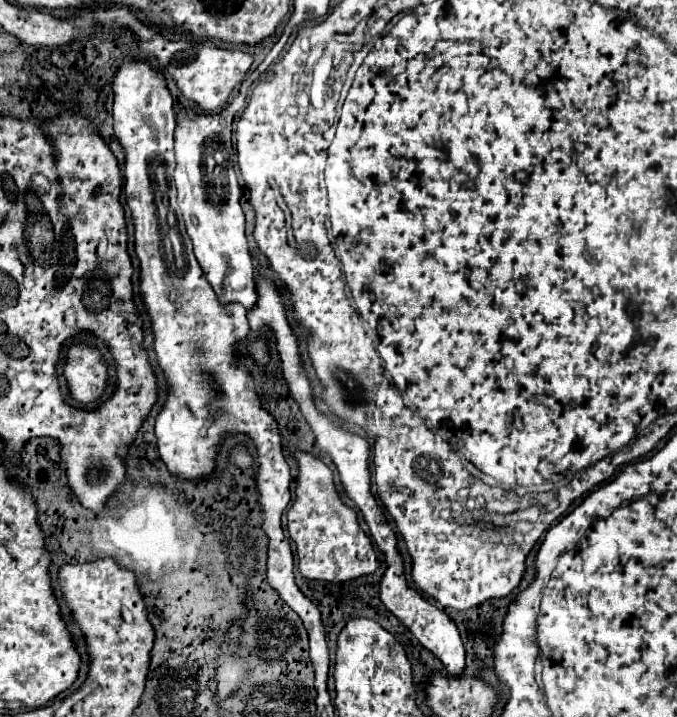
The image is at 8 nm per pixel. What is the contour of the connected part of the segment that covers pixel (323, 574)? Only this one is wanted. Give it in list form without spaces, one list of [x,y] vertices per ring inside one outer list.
[[[294,449],[294,459],[298,461],[300,473],[296,479],[296,501],[286,513],[286,523],[288,535],[296,543],[300,575],[316,581],[342,583],[374,573],[380,567],[378,553],[370,537],[362,531],[356,511],[340,499],[330,467],[320,455],[302,449]]]

